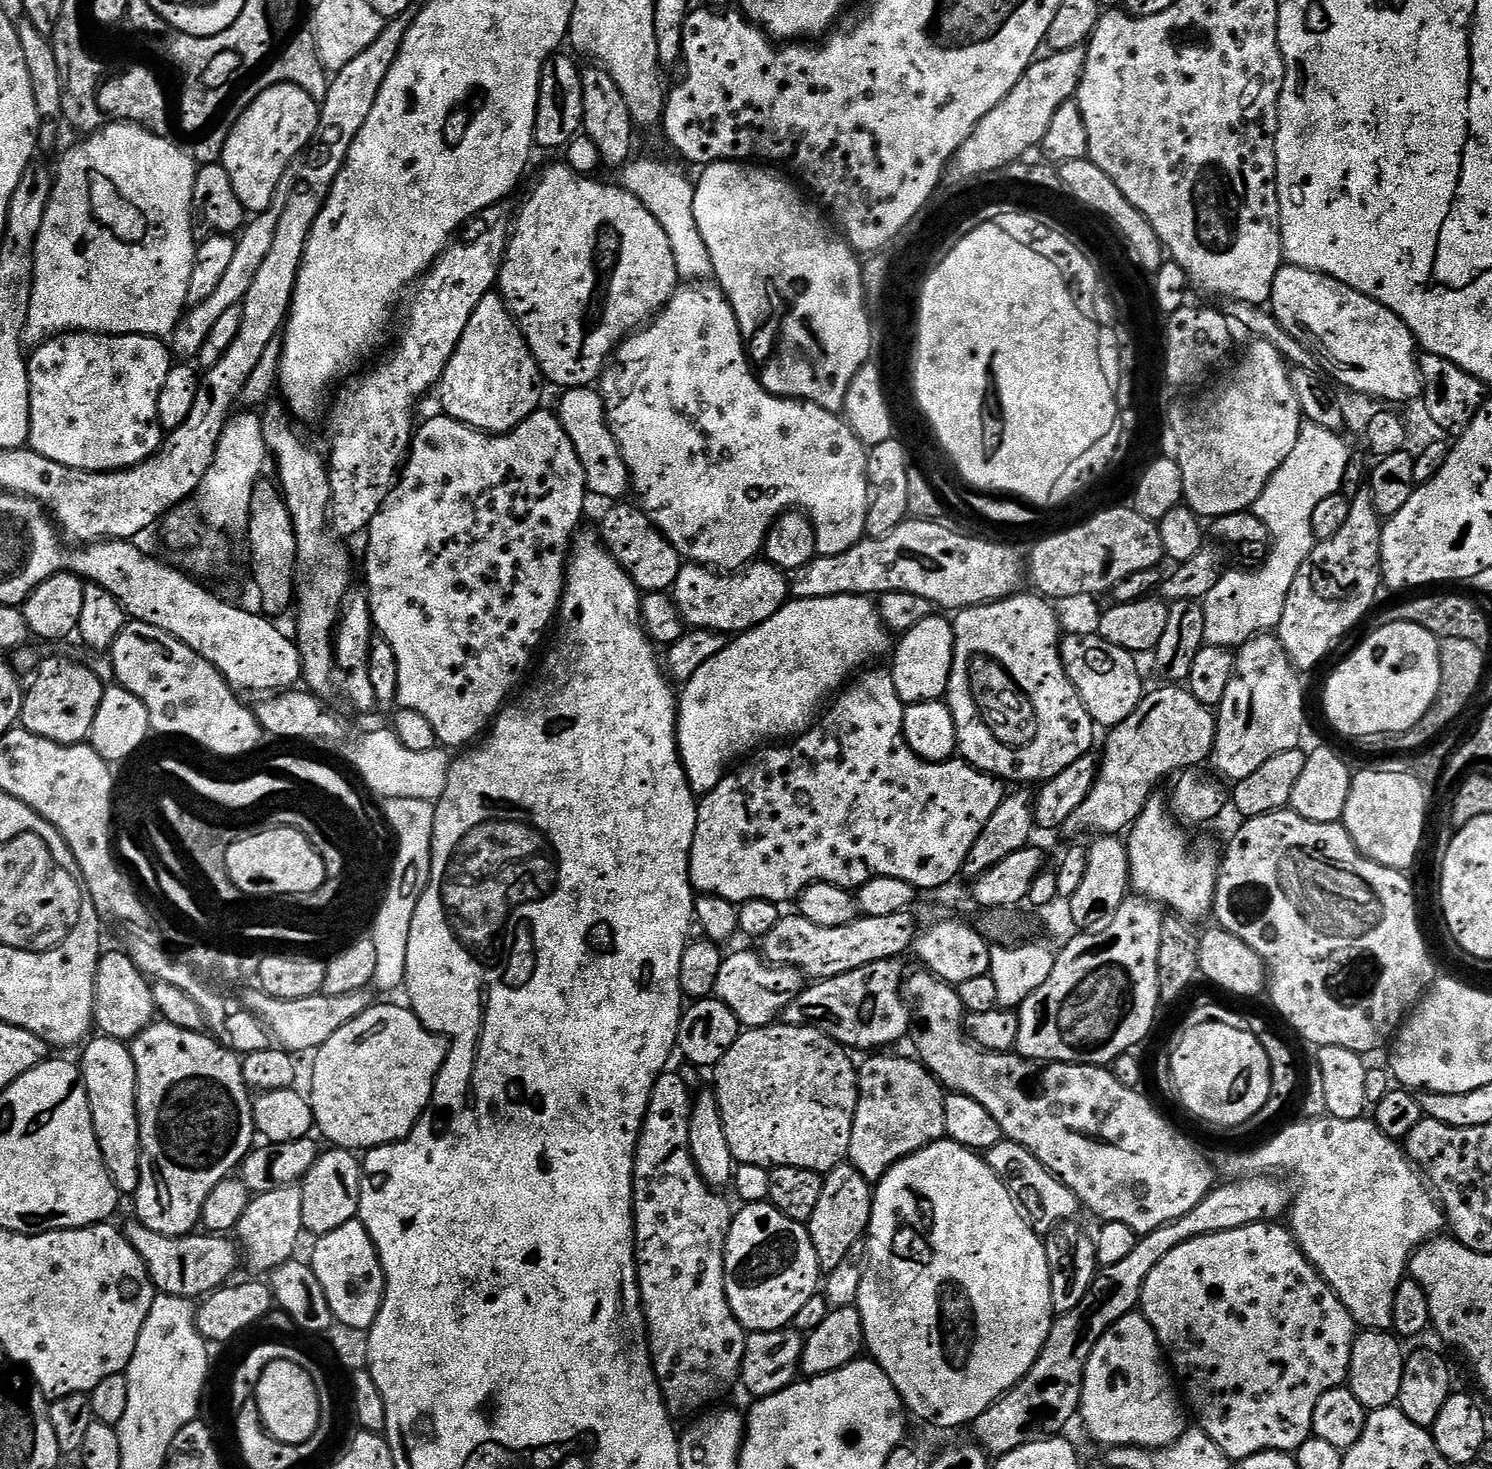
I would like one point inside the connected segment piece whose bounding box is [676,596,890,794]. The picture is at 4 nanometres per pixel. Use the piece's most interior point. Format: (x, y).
(770, 681)

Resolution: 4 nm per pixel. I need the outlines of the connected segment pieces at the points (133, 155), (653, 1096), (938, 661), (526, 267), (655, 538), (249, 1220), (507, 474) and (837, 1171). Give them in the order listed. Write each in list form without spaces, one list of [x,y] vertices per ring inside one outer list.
[[[109,122],[103,128],[85,135],[81,144],[76,144],[60,160],[60,169],[55,169],[52,197],[48,199],[46,214],[42,218],[42,230],[36,239],[36,265],[34,286],[30,298],[28,325],[24,339],[29,345],[43,344],[52,336],[62,332],[101,332],[107,336],[154,336],[168,338],[178,326],[181,316],[189,307],[190,270],[194,270],[194,258],[198,247],[198,236],[192,233],[192,195],[197,163],[187,151],[171,144],[168,136],[159,136],[141,124]]]
[[[672,1071],[657,1076],[650,1094],[648,1113],[640,1131],[640,1141],[636,1144],[632,1213],[636,1227],[636,1281],[648,1329],[652,1369],[656,1371],[669,1416],[692,1418],[715,1405],[715,1400],[726,1395],[732,1387],[737,1387],[746,1330],[730,1310],[724,1289],[724,1247],[734,1212],[728,1209],[719,1191],[705,1184],[694,1166],[688,1145],[688,1123],[694,1096],[691,1091],[688,1093],[687,1082]]]
[[[939,615],[926,617],[922,622],[918,622],[918,626],[914,626],[899,637],[900,645],[892,656],[890,671],[894,690],[898,690],[900,703],[905,706],[931,700],[944,700],[948,691],[948,675],[952,669],[954,650],[953,621],[943,620]]]
[[[567,163],[552,164],[540,176],[540,181],[532,188],[532,193],[524,200],[520,212],[515,213],[514,223],[510,228],[508,248],[504,251],[504,261],[500,264],[500,279],[498,281],[498,294],[503,298],[508,312],[516,319],[516,325],[528,344],[530,354],[540,367],[541,377],[552,384],[557,384],[560,390],[570,388],[586,388],[595,385],[603,376],[606,365],[616,349],[637,331],[641,326],[647,325],[656,313],[668,305],[670,298],[675,294],[681,283],[678,270],[674,266],[674,254],[670,254],[670,238],[666,238],[666,230],[658,226],[654,214],[634,198],[619,183],[603,184],[597,178],[581,176],[579,172],[569,168]]]
[[[616,502],[611,505],[612,508],[600,520],[600,528],[598,527],[598,536],[602,541],[608,553],[614,557],[624,567],[629,579],[636,584],[641,593],[646,592],[668,592],[674,586],[674,582],[678,578],[678,570],[682,566],[682,557],[674,550],[672,543],[657,530],[652,524],[648,515],[639,507],[624,504],[628,502]]]
[[[287,1184],[278,1190],[253,1195],[234,1236],[242,1249],[243,1263],[245,1260],[254,1271],[268,1274],[297,1255],[296,1247],[300,1244],[303,1232],[302,1194],[296,1184]]]
[[[544,411],[532,412],[530,418],[523,420],[517,428],[503,434],[479,432],[477,428],[466,426],[443,414],[430,417],[421,428],[419,425],[415,429],[412,446],[408,450],[402,471],[392,486],[392,492],[366,529],[366,595],[368,605],[372,607],[375,631],[386,642],[390,642],[390,650],[394,650],[394,658],[398,662],[396,704],[406,710],[418,710],[418,714],[423,714],[430,721],[430,726],[434,726],[437,741],[448,750],[460,747],[463,749],[479,741],[487,733],[501,708],[509,703],[510,697],[521,687],[520,679],[527,674],[532,655],[541,651],[540,643],[544,640],[544,631],[551,624],[553,627],[560,611],[568,557],[572,550],[572,541],[581,527],[579,524],[584,516],[584,496],[589,495],[589,490],[582,462],[578,462],[574,442],[570,442],[559,415],[555,411]]]
[[[851,1162],[830,1169],[824,1176],[818,1206],[814,1206],[814,1214],[808,1219],[806,1227],[810,1234],[810,1242],[814,1242],[818,1262],[825,1273],[832,1272],[834,1266],[838,1266],[838,1262],[846,1258],[850,1246],[865,1239],[872,1213],[873,1191],[870,1181]]]

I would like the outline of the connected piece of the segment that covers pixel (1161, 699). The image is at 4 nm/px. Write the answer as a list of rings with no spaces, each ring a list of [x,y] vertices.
[[[1160,687],[1164,688],[1145,691],[1134,712],[1107,733],[1108,741],[1104,744],[1104,757],[1101,755],[1098,760],[1096,781],[1082,804],[1064,823],[1065,833],[1092,832],[1102,836],[1123,833],[1135,824],[1164,776],[1203,765],[1203,760],[1211,757],[1212,743],[1216,741],[1213,709],[1198,702],[1187,687]]]

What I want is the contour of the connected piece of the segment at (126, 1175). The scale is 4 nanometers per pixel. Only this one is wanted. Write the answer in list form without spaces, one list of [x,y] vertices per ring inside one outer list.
[[[103,1034],[97,1037],[97,1040],[89,1039],[83,1045],[84,1057],[78,1060],[80,1077],[88,1091],[94,1130],[106,1170],[121,1194],[134,1194],[140,1177],[140,1123],[136,1117],[134,1058],[131,1047],[125,1041]]]

